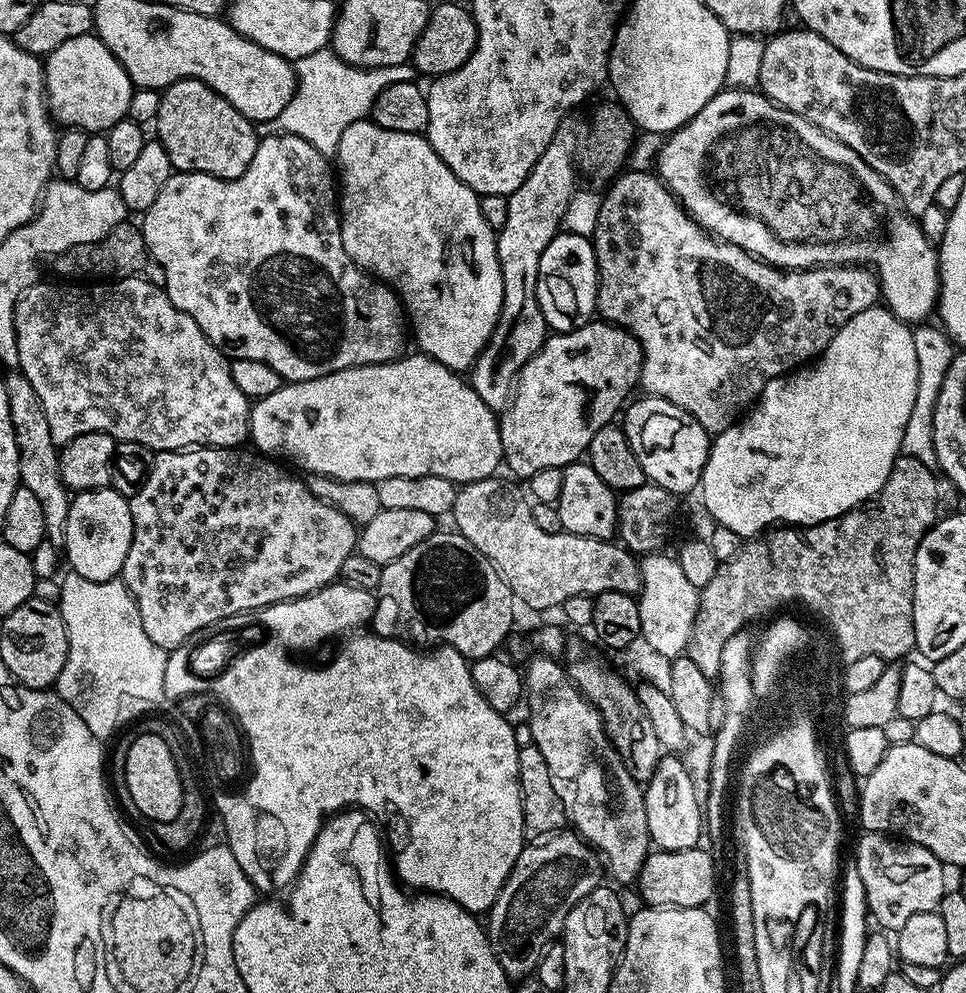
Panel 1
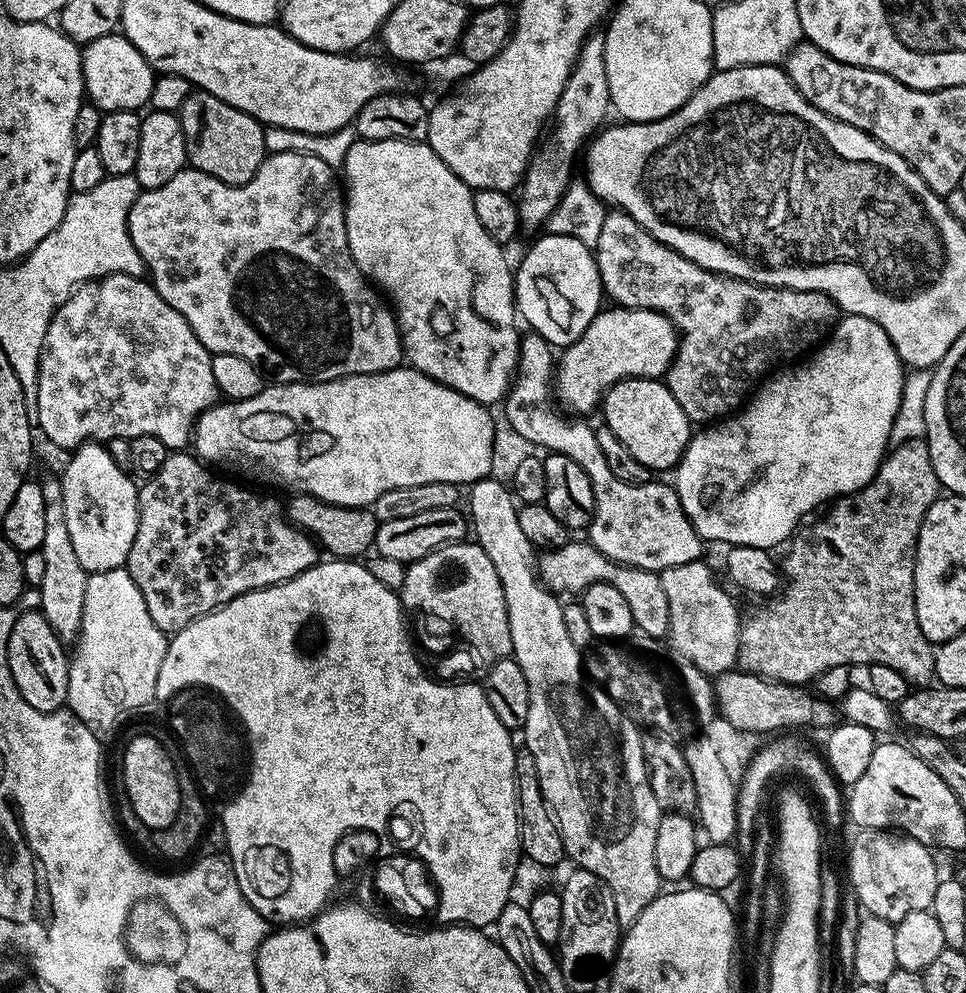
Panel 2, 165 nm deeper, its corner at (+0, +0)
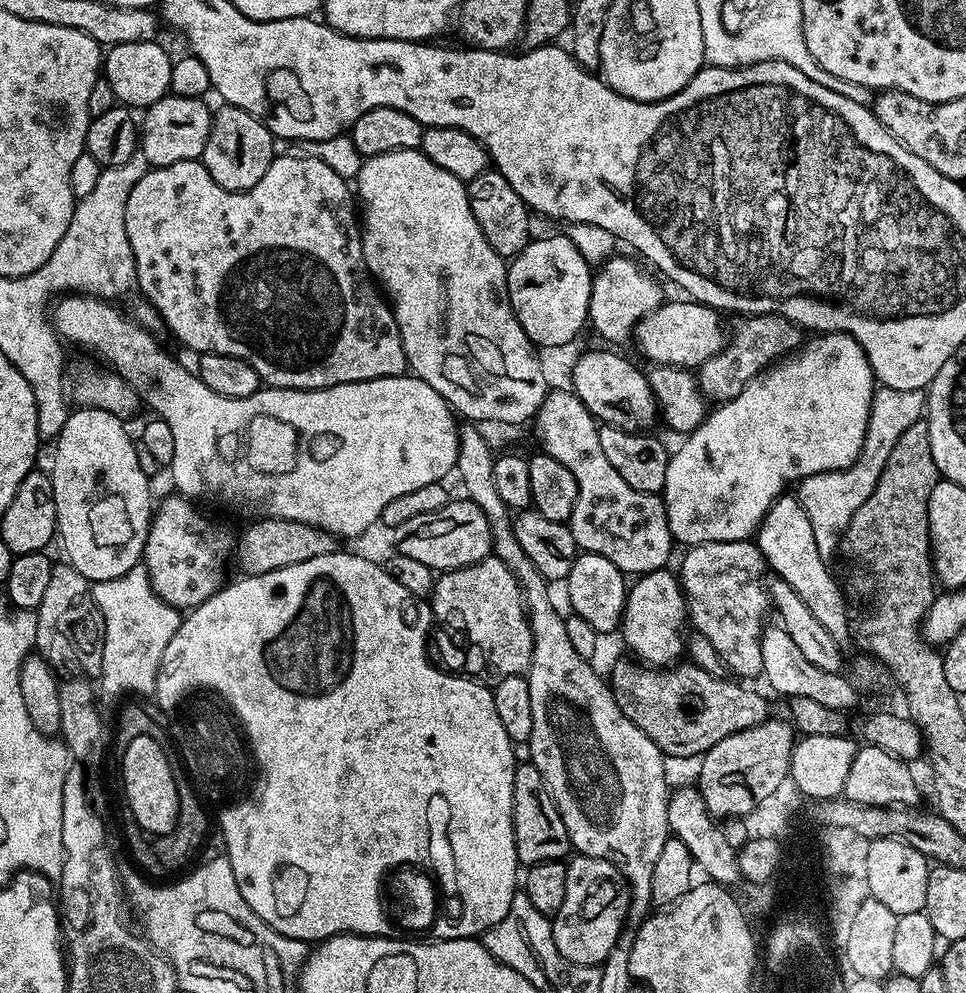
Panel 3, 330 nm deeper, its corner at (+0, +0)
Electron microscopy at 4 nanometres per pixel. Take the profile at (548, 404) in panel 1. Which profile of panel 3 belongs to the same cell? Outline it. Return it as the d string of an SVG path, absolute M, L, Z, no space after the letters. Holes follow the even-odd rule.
M683 298L684 300L672 300L655 308L636 323L634 333L634 341L640 347L640 352L646 359L652 360L653 365L667 366L669 368L687 368L689 370L699 369L701 364L706 363L714 354L718 354L724 349L726 339L726 324L722 319L721 313L717 309L709 308L706 304L697 304L691 299Z

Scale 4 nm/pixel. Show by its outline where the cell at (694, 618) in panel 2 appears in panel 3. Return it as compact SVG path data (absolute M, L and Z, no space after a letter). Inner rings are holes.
M751 539L738 542L706 542L694 544L687 549L684 561L678 567L680 588L684 592L684 600L688 604L688 618L693 628L699 635L704 636L718 650L722 662L726 662L729 673L744 682L752 682L755 676L762 673L762 636L766 620L764 615L770 612L770 601L766 587L766 565L760 547Z

